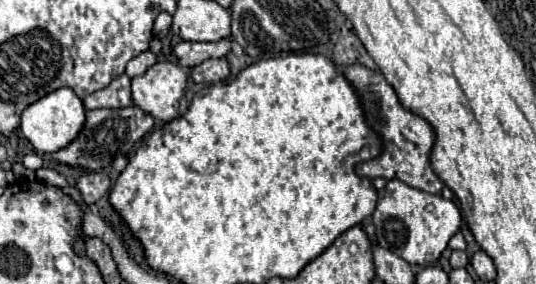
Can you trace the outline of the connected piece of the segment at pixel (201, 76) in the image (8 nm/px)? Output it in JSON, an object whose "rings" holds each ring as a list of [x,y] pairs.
{"rings":[[[226,57],[206,59],[192,69],[192,79],[196,83],[220,83],[230,75],[230,61]]]}

